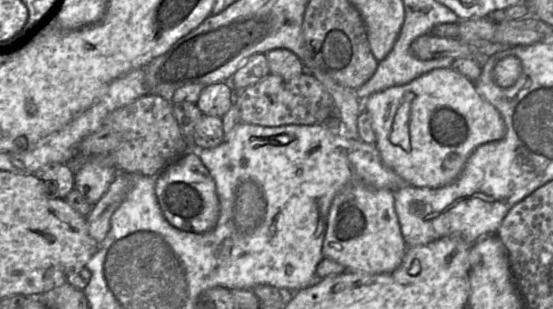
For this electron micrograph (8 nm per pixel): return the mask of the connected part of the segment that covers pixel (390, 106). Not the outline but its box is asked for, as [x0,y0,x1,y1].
[362,68,506,188]

